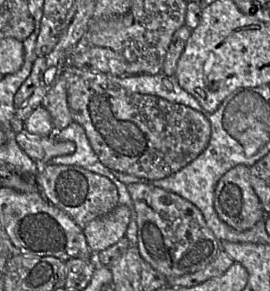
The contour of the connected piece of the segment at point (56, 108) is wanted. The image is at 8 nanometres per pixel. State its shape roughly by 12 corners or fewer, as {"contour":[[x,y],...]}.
{"contour":[[63,72],[44,97],[55,130],[74,121]]}

